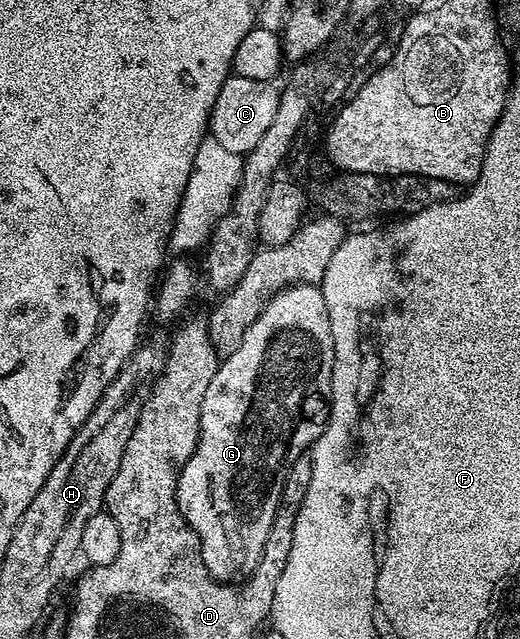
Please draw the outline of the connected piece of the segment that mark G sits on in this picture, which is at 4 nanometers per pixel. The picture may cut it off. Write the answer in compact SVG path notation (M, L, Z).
M295 283L294 286L283 287L281 291L276 291L265 302L261 308L259 316L247 326L247 332L244 333L243 340L240 345L235 348L235 352L231 356L223 358L218 365L218 372L212 377L212 381L208 385L208 389L204 393L204 405L200 409L200 433L198 434L198 448L192 453L192 457L184 465L184 469L178 475L176 484L176 498L178 501L178 512L186 519L186 523L198 534L198 543L202 546L202 560L206 566L206 573L215 581L245 581L249 579L251 573L256 569L256 565L260 565L260 557L264 553L264 545L268 541L268 533L272 529L272 521L276 517L276 509L278 503L282 499L282 491L286 487L288 478L288 469L293 467L299 459L303 458L313 448L314 442L324 433L326 422L330 420L330 378L332 377L332 365L334 364L334 346L332 345L332 325L328 321L328 313L326 312L326 296L321 286L312 283Z

